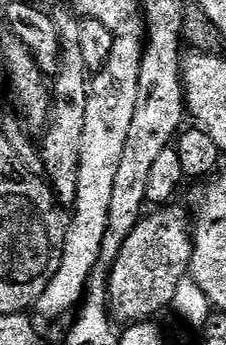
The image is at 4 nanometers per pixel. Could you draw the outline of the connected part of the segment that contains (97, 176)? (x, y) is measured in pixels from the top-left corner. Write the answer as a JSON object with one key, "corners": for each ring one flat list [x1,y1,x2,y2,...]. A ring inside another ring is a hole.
{"corners":[[121,32,114,37,107,64,92,75,89,84,87,117,83,123,83,140,79,144,79,192,71,208,73,219,68,219,65,228,59,272,51,276,51,284,43,288,43,294,35,304,35,310,45,318,57,318,69,309,72,311,84,299,85,287,89,285,93,269,101,261,103,236,109,227,111,188,115,188,115,172,119,172,123,148,127,148,131,120,135,117,135,100,139,100,143,42,138,35,136,38,129,33]]}

